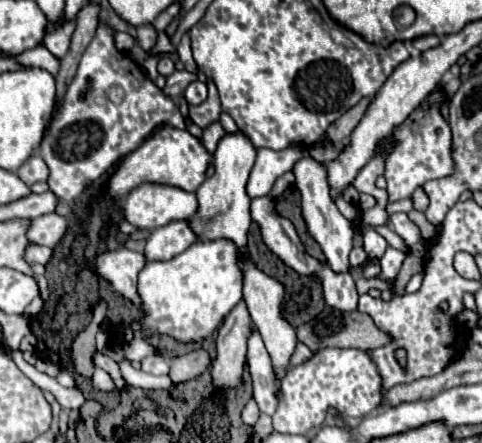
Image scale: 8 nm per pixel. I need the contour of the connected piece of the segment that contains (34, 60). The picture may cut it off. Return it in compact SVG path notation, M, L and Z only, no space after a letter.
M36 47L36 49L30 49L30 51L24 51L22 55L16 57L18 63L24 63L26 67L40 67L40 69L46 69L50 71L52 75L58 73L60 69L60 61L56 57L50 55L50 51L46 51L46 47Z

